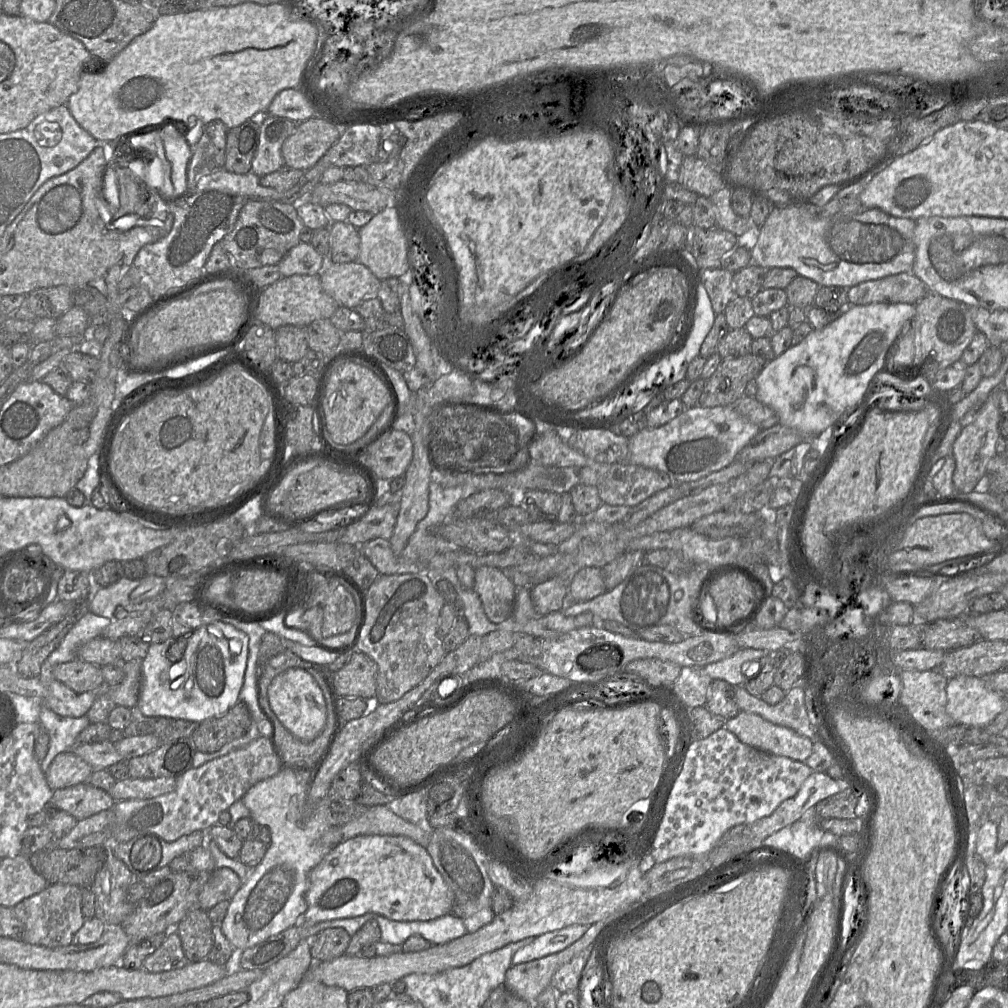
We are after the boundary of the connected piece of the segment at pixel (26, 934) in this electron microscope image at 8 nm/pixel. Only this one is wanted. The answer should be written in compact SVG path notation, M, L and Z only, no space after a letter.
M52 884L38 894L28 897L13 907L15 915L22 921L23 935L19 938L27 943L46 947L70 945L75 933L82 927L82 889L69 884Z

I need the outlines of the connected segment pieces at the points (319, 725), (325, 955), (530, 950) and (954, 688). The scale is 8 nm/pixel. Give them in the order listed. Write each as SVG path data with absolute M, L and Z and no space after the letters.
M297 667L278 674L268 687L268 702L282 725L303 742L313 741L325 727L326 701L318 682L308 670Z
M326 928L307 938L315 961L329 961L346 953L351 936L344 928Z
M574 924L544 933L520 948L512 957L512 965L540 959L560 952L579 940L590 925Z
M948 678L946 710L955 724L985 728L1004 709L1004 698L989 689L983 678Z

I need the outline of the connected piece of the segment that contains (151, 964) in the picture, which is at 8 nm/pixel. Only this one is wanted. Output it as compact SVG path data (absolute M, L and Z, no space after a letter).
M172 929L166 934L162 945L146 957L142 968L150 973L159 973L182 968L188 963L181 939L175 929Z

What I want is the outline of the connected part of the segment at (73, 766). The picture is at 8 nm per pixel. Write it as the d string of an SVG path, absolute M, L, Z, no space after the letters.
M72 750L58 754L46 772L46 780L54 791L88 781L93 767Z

